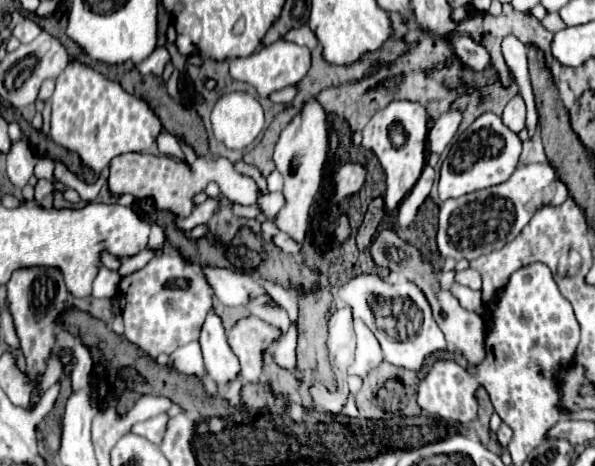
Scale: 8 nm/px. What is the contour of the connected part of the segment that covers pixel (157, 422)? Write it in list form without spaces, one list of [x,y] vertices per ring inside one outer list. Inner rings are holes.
[[[162,413],[150,421],[144,421],[144,423],[136,423],[132,427],[132,433],[136,435],[142,435],[146,437],[148,441],[152,441],[154,445],[160,445],[162,437],[164,437],[164,429],[166,429],[166,423],[168,423],[168,415]]]

